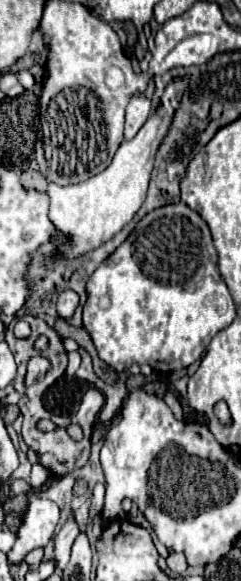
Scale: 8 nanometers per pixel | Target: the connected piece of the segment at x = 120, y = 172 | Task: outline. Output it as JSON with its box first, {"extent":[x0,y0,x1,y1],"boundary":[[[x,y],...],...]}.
{"extent":[47,76,189,256],"boundary":[[[177,76],[173,78],[163,96],[159,98],[159,106],[155,112],[149,116],[149,120],[143,124],[143,128],[137,132],[133,140],[121,142],[113,162],[97,176],[71,184],[71,186],[59,186],[59,184],[49,184],[47,194],[51,198],[51,208],[49,208],[49,218],[55,224],[55,228],[61,234],[59,242],[59,252],[67,256],[79,256],[85,252],[91,252],[105,242],[109,242],[141,208],[149,178],[155,166],[155,154],[167,136],[167,130],[173,122],[173,114],[181,104],[181,96],[189,88],[189,76]]]}

